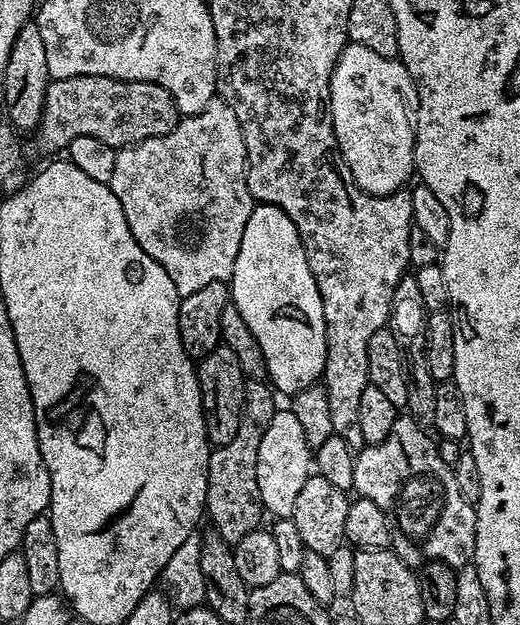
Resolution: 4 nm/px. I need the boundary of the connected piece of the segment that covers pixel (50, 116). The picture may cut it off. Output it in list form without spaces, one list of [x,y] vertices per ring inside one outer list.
[[[77,75],[63,79],[51,79],[48,93],[44,97],[44,113],[42,121],[36,128],[36,135],[42,138],[42,143],[50,151],[61,152],[76,137],[96,137],[96,141],[104,141],[104,145],[121,149],[132,143],[139,143],[152,137],[160,137],[171,131],[178,124],[180,116],[174,98],[155,83],[144,81],[124,81],[99,75]]]

